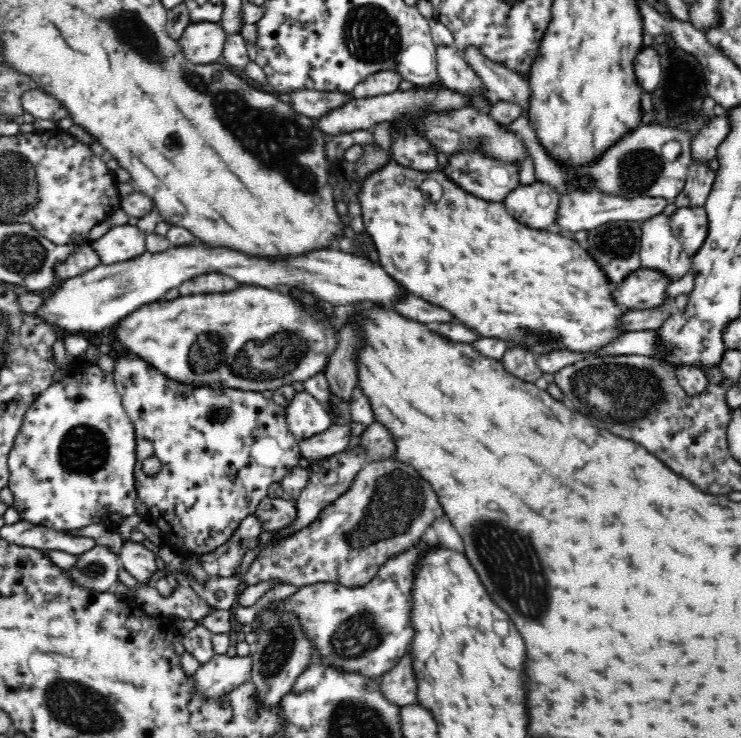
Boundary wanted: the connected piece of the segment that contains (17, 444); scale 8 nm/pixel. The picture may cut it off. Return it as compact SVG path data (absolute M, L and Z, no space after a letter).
M87 363L84 370L71 370L66 376L52 383L44 392L34 399L30 408L24 413L21 428L14 437L14 444L10 451L7 465L10 469L8 486L14 495L13 507L16 508L21 520L35 525L42 525L57 531L71 532L76 528L84 528L90 524L104 522L110 516L130 516L135 513L135 506L138 500L135 489L134 466L136 466L136 434L133 420L126 413L122 404L122 397L118 394L113 373L102 371L97 365Z

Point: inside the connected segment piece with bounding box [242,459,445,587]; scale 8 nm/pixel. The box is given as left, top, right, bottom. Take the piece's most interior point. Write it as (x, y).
(388, 506)

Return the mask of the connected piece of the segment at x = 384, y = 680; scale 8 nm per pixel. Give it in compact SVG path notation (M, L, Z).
M406 653L386 674L379 678L380 690L388 701L403 707L416 704L418 679L414 673L412 655Z

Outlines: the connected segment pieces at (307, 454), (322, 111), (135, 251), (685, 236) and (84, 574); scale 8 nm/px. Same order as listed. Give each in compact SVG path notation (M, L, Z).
M343 422L331 425L329 430L314 437L298 439L298 447L302 458L315 462L346 451L350 438L352 438L351 428L349 424Z
M294 90L283 96L302 116L319 119L352 99L352 93Z
M134 221L112 226L97 240L88 241L101 264L116 264L146 252L146 233Z
M704 207L677 208L669 216L674 236L681 242L682 249L691 257L706 240L707 222L707 212Z
M96 545L77 557L78 562L65 571L76 586L108 592L119 582L118 572L122 570L119 555L107 547Z

